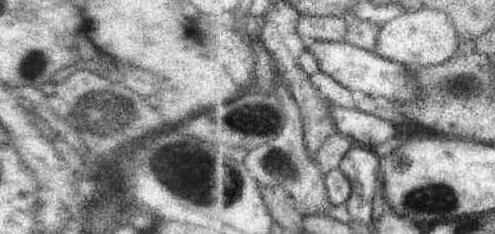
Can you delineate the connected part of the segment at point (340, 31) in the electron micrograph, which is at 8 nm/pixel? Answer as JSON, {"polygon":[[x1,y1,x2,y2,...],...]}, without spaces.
{"polygon":[[303,16,297,24,303,39,343,42,348,30,348,19,341,16]]}

